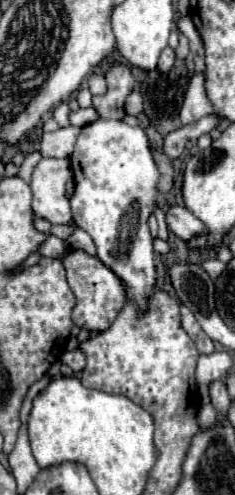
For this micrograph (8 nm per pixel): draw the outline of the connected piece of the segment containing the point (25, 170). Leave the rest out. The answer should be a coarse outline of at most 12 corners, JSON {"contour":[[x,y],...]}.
{"contour":[[31,152],[21,164],[19,176],[31,178],[41,154]]}

